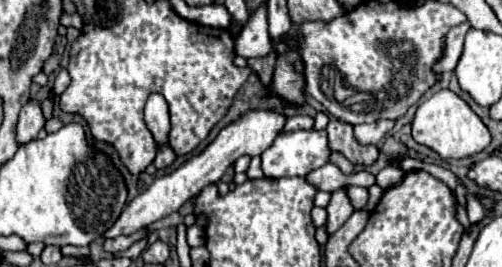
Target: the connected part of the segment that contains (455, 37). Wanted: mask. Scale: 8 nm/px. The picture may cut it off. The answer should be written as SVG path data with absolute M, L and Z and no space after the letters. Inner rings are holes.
M465 21L457 27L451 27L447 37L445 37L445 47L443 47L443 57L439 57L439 61L435 63L435 73L447 73L447 71L453 71L459 57L461 57L461 51L463 51L463 39L465 39L465 33L471 29L471 25Z

